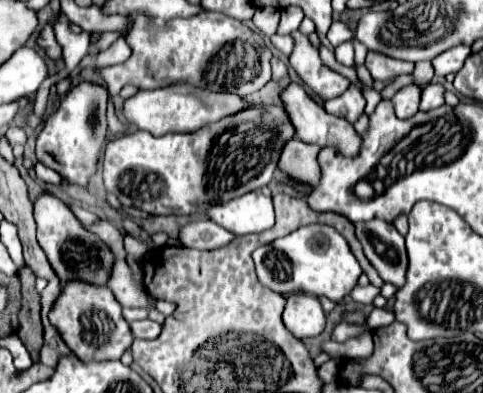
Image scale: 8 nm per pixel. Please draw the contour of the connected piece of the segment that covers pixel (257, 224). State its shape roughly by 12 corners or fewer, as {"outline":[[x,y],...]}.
{"outline":[[245,193],[205,211],[233,235],[275,223],[271,197]]}

